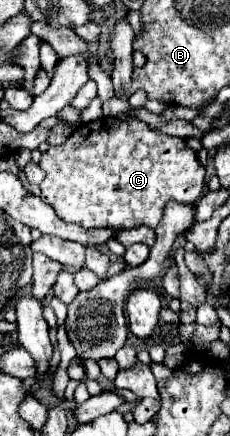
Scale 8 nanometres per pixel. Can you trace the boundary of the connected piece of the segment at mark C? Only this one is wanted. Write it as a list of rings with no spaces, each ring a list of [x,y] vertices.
[[[102,116],[94,122],[80,124],[64,144],[50,146],[42,154],[40,166],[46,172],[46,178],[40,184],[40,198],[50,204],[62,220],[76,222],[84,228],[156,228],[164,206],[170,200],[194,204],[204,194],[206,170],[198,162],[196,152],[188,148],[182,138],[154,132],[140,120],[118,120]]]

